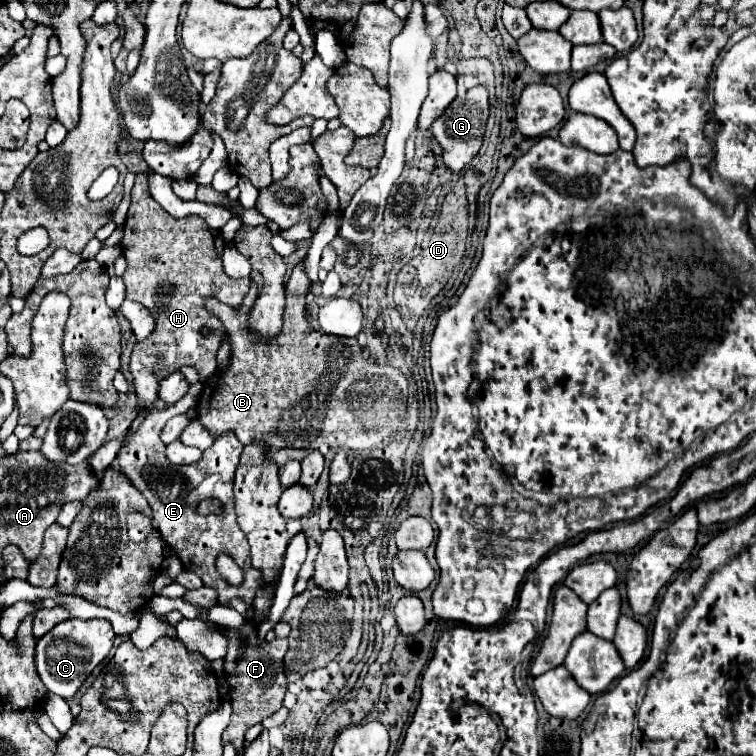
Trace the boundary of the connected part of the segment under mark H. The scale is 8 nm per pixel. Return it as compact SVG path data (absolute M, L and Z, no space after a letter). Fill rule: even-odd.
M145 173L137 175L123 231L121 247L127 259L123 281L127 287L127 299L141 301L157 317L157 329L145 341L137 341L131 355L131 375L137 389L137 401L139 407L145 409L157 401L157 385L161 379L183 365L195 367L201 383L215 373L217 351L227 329L221 319L205 307L205 299L213 297L239 309L251 287L251 279L225 277L221 265L225 241L221 233L211 229L199 215L175 219L165 213L165 209L149 197ZM203 329L209 329L213 335L203 335Z

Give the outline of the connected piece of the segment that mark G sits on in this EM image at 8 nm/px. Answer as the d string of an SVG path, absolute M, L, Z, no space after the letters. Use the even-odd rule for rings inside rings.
M473 87L465 93L465 97L457 97L453 105L431 125L431 131L439 145L443 147L443 163L453 171L459 173L481 149L483 135L485 135L485 123L489 117L489 101L487 101L487 89L485 87Z

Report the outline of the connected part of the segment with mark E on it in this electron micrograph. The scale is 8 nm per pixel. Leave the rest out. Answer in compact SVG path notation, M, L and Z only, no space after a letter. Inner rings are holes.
M201 383L189 387L187 395L179 403L165 409L151 409L149 413L139 415L117 453L117 461L121 471L149 501L153 509L155 527L159 529L163 541L175 549L183 567L187 571L197 573L203 585L215 587L219 591L221 605L229 603L235 597L251 603L257 589L261 589L263 579L261 579L261 571L249 565L247 539L235 521L235 509L233 509L233 477L239 465L239 457L243 453L243 445L237 441L237 437L233 437L233 433L225 433L207 451L203 451L203 457L197 463L177 467L169 463L169 459L165 457L165 445L159 439L159 433L165 427L165 423L171 417L186 414L197 404L199 395L201 395ZM203 499L217 499L223 507L223 518L215 515L207 517L197 515L197 503L201 503ZM219 553L229 553L237 565L245 567L245 577L241 585L233 587L229 583L217 583L215 561Z

